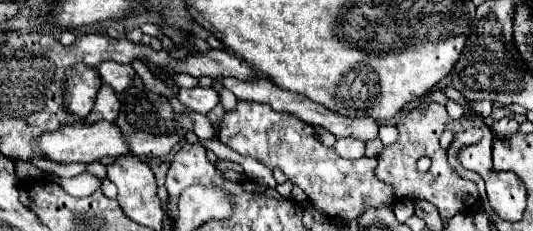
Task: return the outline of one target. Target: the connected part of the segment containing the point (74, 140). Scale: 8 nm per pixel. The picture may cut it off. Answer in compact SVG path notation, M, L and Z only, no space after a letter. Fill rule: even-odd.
M100 121L94 125L66 125L56 131L42 133L40 137L34 139L34 145L40 149L42 157L46 157L54 163L90 163L90 161L98 161L106 155L120 157L120 155L130 153L128 143L126 143L124 135L120 133L120 129L108 121Z

